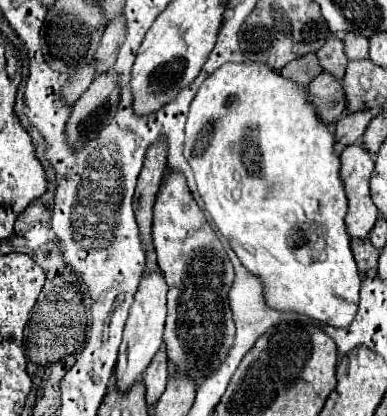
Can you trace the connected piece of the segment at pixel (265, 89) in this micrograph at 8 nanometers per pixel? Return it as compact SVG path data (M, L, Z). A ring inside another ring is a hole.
M262 62L250 64L226 64L220 66L214 74L210 74L200 90L196 92L186 120L186 140L184 140L184 156L192 166L198 192L204 200L204 208L212 216L220 234L228 240L230 248L240 258L242 266L248 268L254 276L258 276L264 284L264 300L272 310L278 312L294 312L304 314L314 322L324 322L334 328L346 328L354 320L358 308L358 292L360 292L360 274L356 270L356 262L350 250L350 238L346 234L344 216L346 216L346 194L340 180L340 158L334 154L334 134L330 126L318 122L312 104L306 100L306 88L282 78L278 72L270 70Z

